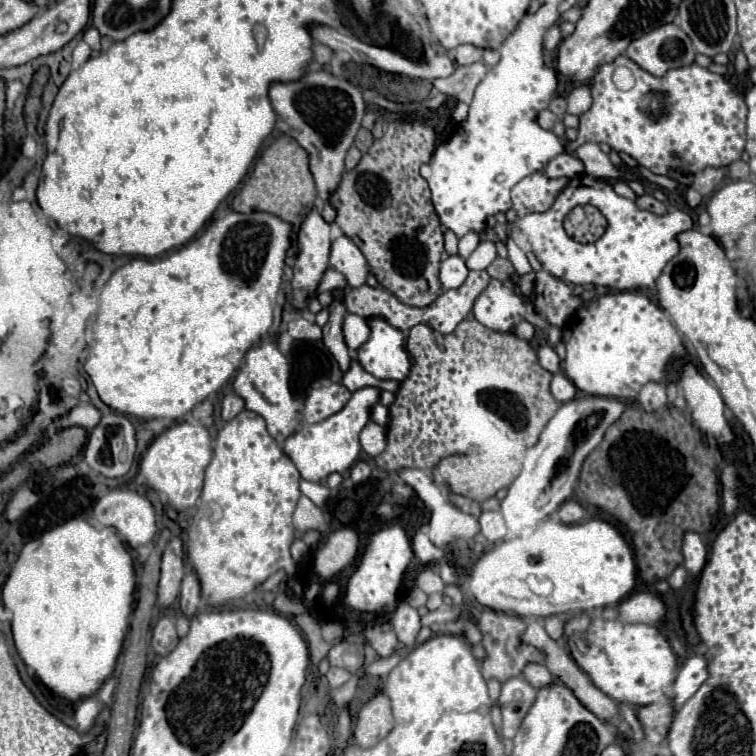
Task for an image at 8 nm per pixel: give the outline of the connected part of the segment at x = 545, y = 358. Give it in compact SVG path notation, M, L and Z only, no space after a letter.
M541 346L541 348L537 350L537 356L539 356L541 366L543 366L547 372L551 372L551 374L561 372L561 358L557 356L557 352L555 352L551 346Z

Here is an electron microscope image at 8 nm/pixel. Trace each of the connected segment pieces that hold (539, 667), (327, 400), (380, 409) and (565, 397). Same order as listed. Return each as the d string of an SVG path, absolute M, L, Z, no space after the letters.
M529 662L523 668L523 678L529 680L529 684L533 684L533 688L541 688L541 686L549 684L549 680L553 680L549 670L543 664L537 664L537 662Z
M329 384L329 386L315 388L305 398L305 420L321 422L331 414L339 412L349 398L351 392L343 384Z
M375 404L371 412L371 422L377 422L379 426L387 428L389 426L389 408L383 404Z
M555 374L549 388L551 388L551 394L553 394L553 398L555 398L557 402L569 402L569 400L573 400L575 394L577 394L575 384L573 384L571 380L567 380L563 374Z

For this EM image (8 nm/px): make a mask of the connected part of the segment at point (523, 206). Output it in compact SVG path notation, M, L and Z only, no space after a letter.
M535 172L527 178L523 178L521 182L515 184L511 198L513 198L513 210L519 216L525 216L529 212L545 212L557 192L561 192L561 188L567 184L569 180L551 180L547 178L543 172Z

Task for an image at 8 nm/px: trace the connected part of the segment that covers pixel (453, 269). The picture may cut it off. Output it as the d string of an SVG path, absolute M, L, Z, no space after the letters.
M453 254L453 256L445 256L441 260L441 272L439 272L439 278L441 278L441 284L445 290L449 288L459 288L465 278L469 274L469 268L465 266L465 260L459 256L459 254Z

